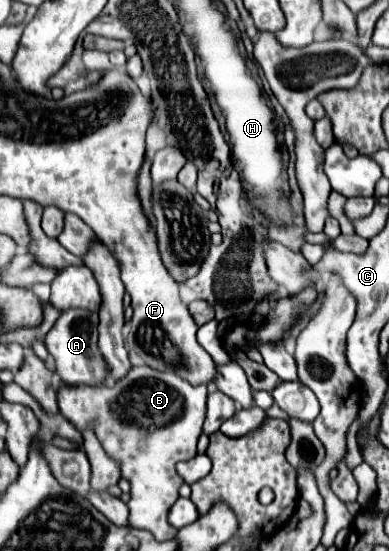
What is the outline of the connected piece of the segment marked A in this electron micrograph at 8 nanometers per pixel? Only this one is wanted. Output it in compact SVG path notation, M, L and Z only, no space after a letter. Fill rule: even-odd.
M67 309L45 337L45 347L55 359L55 373L65 385L101 385L109 377L109 367L97 347L99 315L85 309Z

